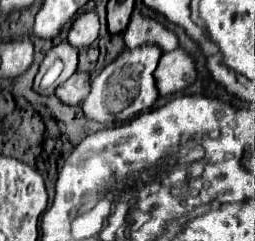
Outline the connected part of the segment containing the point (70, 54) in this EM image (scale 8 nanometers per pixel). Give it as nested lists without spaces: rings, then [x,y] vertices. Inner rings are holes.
[[[61,42],[61,44],[53,46],[53,48],[47,52],[47,56],[43,58],[41,66],[39,66],[39,72],[37,72],[37,76],[35,76],[35,90],[39,90],[41,78],[43,78],[43,74],[47,72],[47,68],[51,66],[51,62],[53,62],[55,58],[61,58],[63,64],[65,64],[65,68],[63,68],[61,76],[59,76],[59,78],[57,78],[57,80],[47,88],[47,92],[53,92],[61,82],[65,82],[65,80],[67,80],[67,78],[77,70],[77,56],[79,56],[77,48],[73,48],[73,46],[67,44],[67,42]]]

